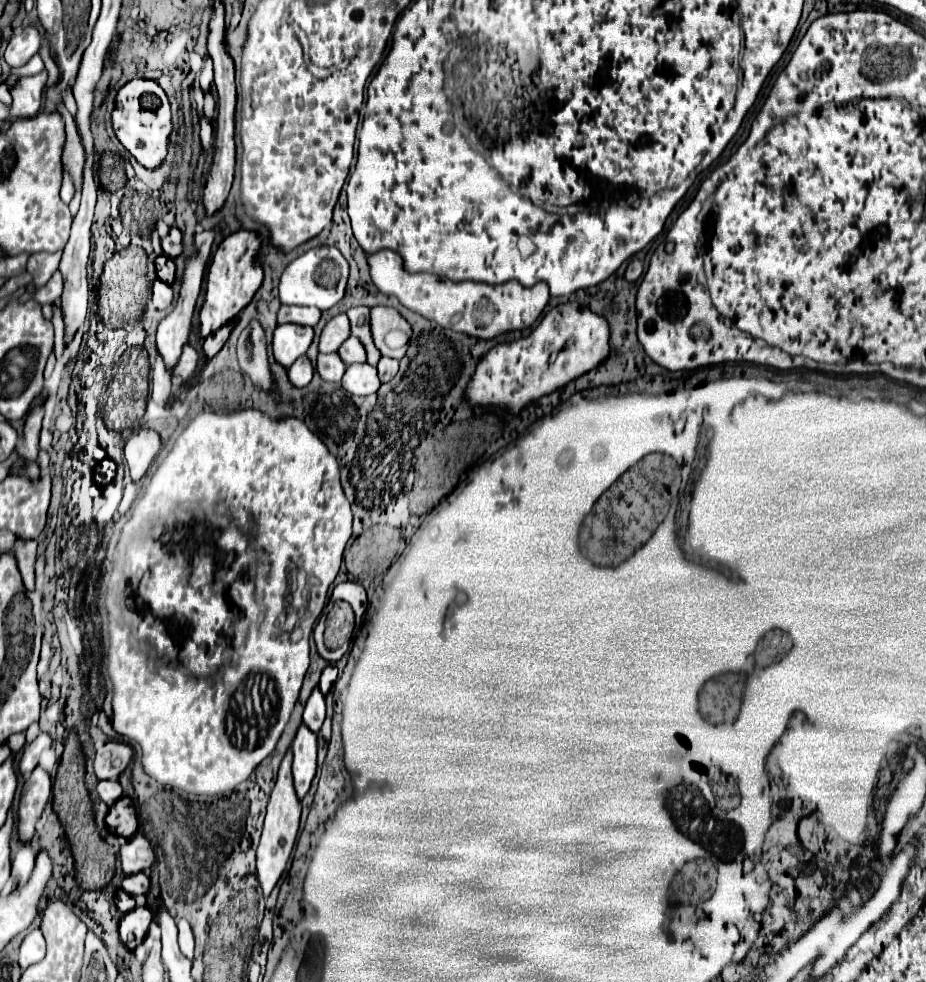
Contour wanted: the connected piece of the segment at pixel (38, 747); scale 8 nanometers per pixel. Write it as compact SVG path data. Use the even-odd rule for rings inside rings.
M40 731L40 735L36 737L36 741L32 741L32 745L28 745L28 747L24 749L24 753L22 753L20 761L18 761L18 773L24 775L24 777L28 777L28 775L34 771L34 767L38 765L40 753L42 753L50 743L52 743L52 737L50 737L48 733L44 733L44 731Z

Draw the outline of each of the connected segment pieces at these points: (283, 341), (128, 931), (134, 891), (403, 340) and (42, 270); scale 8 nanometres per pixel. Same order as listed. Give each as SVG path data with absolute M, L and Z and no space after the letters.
M278 325L274 331L274 357L284 367L290 367L300 355L306 355L308 347L312 345L314 329L302 325Z
M136 907L134 911L126 913L120 921L120 939L128 949L136 949L146 933L150 923L154 921L154 913L148 907Z
M138 873L138 875L132 875L132 877L126 877L122 881L122 889L134 897L146 897L148 891L150 891L150 877L146 877L144 873Z
M372 307L370 327L374 345L384 357L404 357L412 337L412 327L408 327L408 321L404 321L404 317L394 307Z
M56 251L56 253L34 253L34 255L30 255L30 259L28 259L28 273L34 279L34 287L36 289L44 287L50 281L50 277L54 275L54 271L58 269L60 257L62 257L62 251Z

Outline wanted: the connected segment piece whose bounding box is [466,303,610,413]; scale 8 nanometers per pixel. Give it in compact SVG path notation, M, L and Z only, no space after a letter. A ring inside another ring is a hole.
M578 303L558 305L530 331L528 337L496 345L488 351L468 383L466 397L472 405L500 405L518 413L530 401L596 369L598 363L608 357L608 335L606 319L592 313L588 307L580 307ZM552 353L558 353L556 361L550 361Z

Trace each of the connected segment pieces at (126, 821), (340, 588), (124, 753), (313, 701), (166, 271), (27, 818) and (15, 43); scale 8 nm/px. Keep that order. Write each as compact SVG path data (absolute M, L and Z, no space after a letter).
M130 797L118 799L110 807L110 813L106 815L106 823L116 835L130 839L138 831L138 815L136 815L134 801Z
M344 581L344 583L338 583L332 591L332 601L336 599L342 599L342 601L348 601L356 613L356 619L360 621L360 617L364 615L366 611L366 591L360 583L354 583L354 581Z
M108 741L104 747L96 751L94 759L94 771L100 779L118 779L120 773L128 767L132 761L132 747L118 741Z
M316 687L304 709L304 725L310 727L314 733L318 733L318 729L324 723L324 717L326 717L326 701L324 695L320 693L320 687Z
M160 255L156 259L156 273L158 273L160 281L172 285L174 277L176 277L176 265L174 265L174 261L170 257L166 257L166 255Z
M46 769L34 771L22 789L22 799L18 807L18 833L22 841L28 841L34 835L34 825L46 803L52 797L52 777Z
M28 25L10 39L10 43L4 51L4 59L10 67L20 67L32 55L36 55L38 49L40 49L40 29Z

